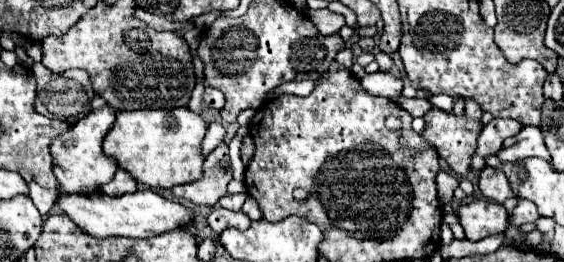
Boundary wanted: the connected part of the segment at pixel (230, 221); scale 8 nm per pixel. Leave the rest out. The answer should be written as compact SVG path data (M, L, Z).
M215 207L211 211L211 215L207 217L207 221L209 221L209 227L215 233L223 233L229 227L245 231L251 225L251 219L243 211L229 211L229 209L223 209L223 207Z

